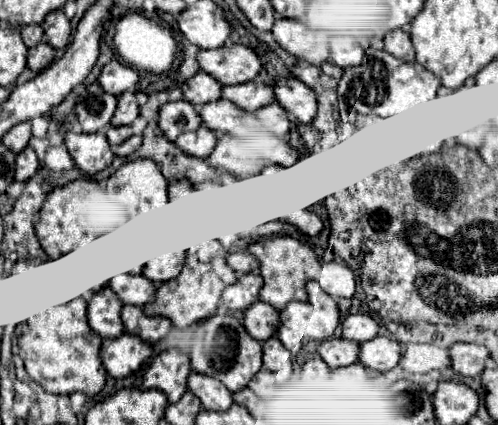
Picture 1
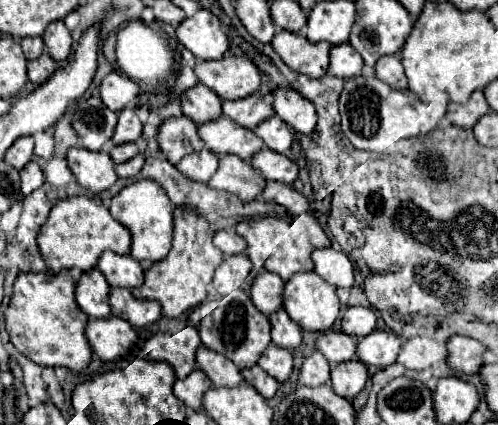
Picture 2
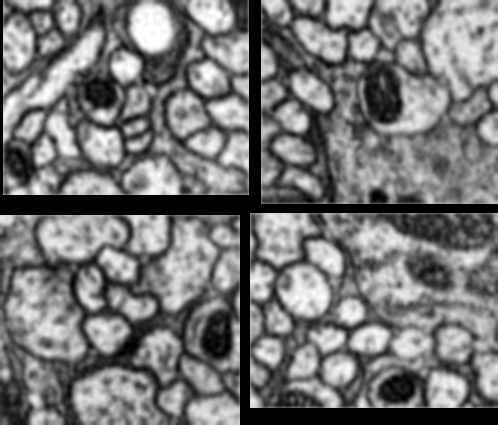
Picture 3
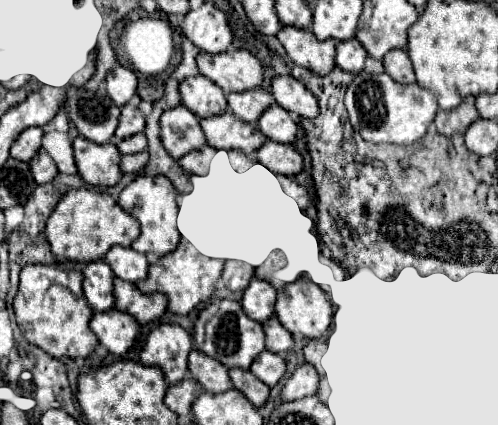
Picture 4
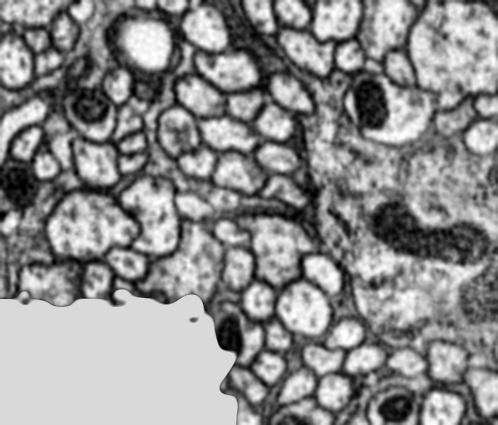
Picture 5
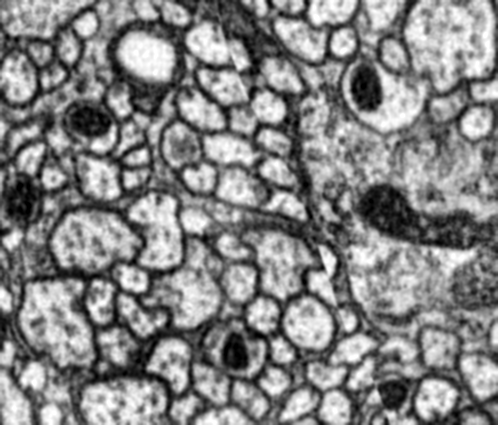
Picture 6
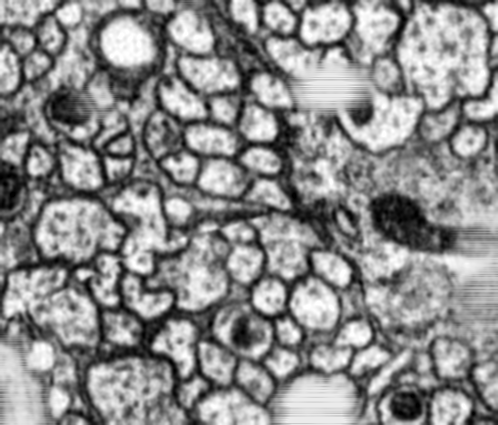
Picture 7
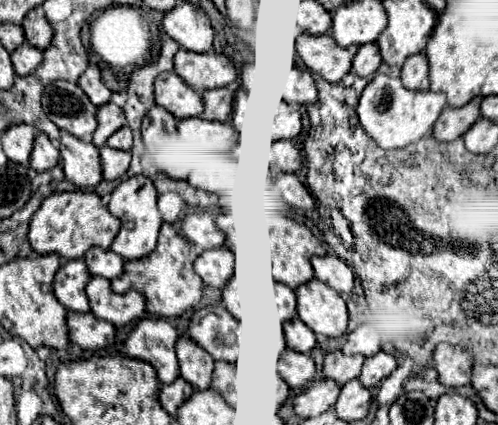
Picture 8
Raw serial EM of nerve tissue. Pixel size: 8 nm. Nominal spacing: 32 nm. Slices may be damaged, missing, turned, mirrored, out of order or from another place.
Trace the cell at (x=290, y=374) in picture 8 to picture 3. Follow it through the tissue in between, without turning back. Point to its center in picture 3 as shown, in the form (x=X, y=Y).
(x=269, y=350)

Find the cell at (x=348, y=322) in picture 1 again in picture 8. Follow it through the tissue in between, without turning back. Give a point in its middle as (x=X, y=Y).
(x=366, y=340)

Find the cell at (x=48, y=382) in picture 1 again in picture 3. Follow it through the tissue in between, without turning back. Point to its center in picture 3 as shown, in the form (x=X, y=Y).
(x=43, y=317)

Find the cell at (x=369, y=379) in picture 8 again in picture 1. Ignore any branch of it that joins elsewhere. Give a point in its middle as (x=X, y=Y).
(x=380, y=354)

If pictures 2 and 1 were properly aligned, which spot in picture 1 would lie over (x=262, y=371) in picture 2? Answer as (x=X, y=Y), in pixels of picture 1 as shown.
(x=253, y=394)

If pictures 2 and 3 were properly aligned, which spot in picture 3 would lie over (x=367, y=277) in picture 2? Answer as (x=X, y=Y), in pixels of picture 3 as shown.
(x=359, y=266)

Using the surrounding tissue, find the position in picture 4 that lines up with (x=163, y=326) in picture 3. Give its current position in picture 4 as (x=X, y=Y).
(x=172, y=324)

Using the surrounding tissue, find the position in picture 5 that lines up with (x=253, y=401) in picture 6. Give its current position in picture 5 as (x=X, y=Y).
(x=248, y=386)

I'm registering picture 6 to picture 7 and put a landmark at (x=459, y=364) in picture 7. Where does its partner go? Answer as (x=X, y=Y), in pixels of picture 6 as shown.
(x=443, y=353)

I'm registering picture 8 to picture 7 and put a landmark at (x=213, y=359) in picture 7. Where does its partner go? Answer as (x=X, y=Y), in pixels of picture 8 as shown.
(x=194, y=362)

